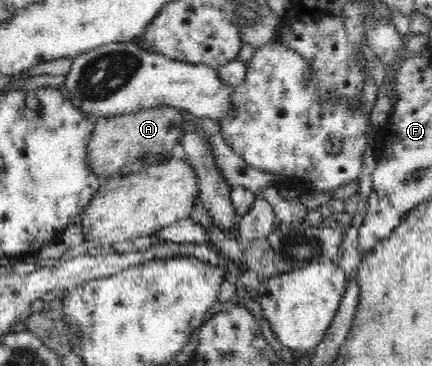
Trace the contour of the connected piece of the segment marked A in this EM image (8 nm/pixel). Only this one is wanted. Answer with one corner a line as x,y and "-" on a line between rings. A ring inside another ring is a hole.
159,105
153,109
137,109
127,115
100,117
94,120
92,136
86,147
88,168
102,180
119,173
123,165
130,163
135,167
139,161
149,156
156,158
170,152
177,143
180,143
184,121
179,108
169,105

